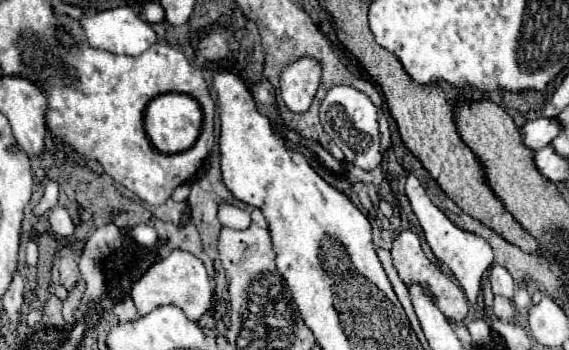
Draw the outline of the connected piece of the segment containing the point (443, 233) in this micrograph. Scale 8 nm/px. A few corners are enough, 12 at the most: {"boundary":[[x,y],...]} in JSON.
{"boundary":[[416,176],[406,196],[434,256],[476,306],[494,258],[482,236],[458,228]]}

